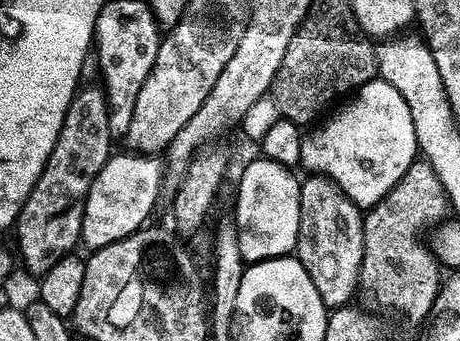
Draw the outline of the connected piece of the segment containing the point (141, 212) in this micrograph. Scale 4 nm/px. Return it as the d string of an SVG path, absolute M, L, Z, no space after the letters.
M125 153L111 157L92 184L92 191L85 202L82 243L87 251L103 250L143 229L149 223L147 220L155 210L160 194L163 195L166 173L163 161L156 156Z

